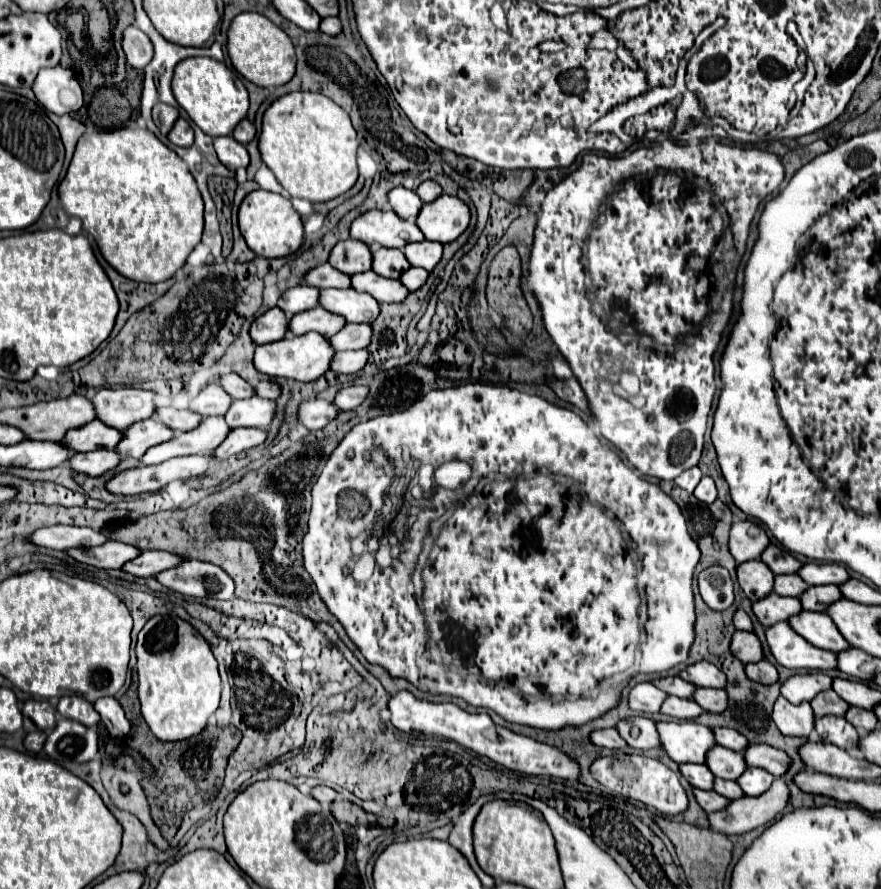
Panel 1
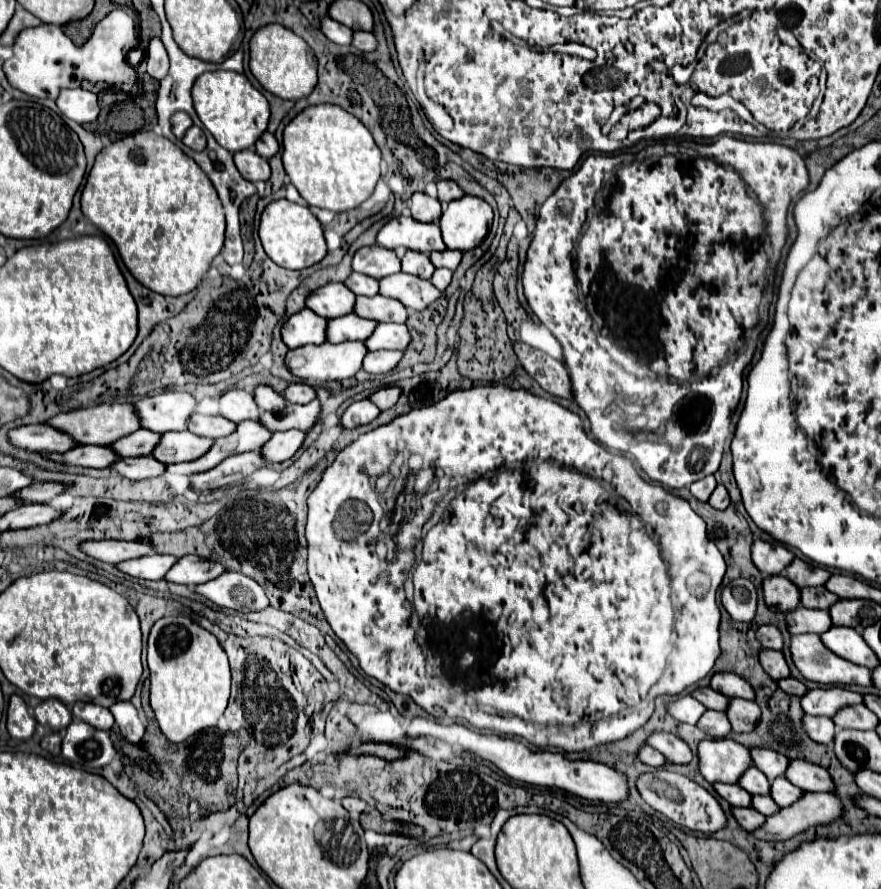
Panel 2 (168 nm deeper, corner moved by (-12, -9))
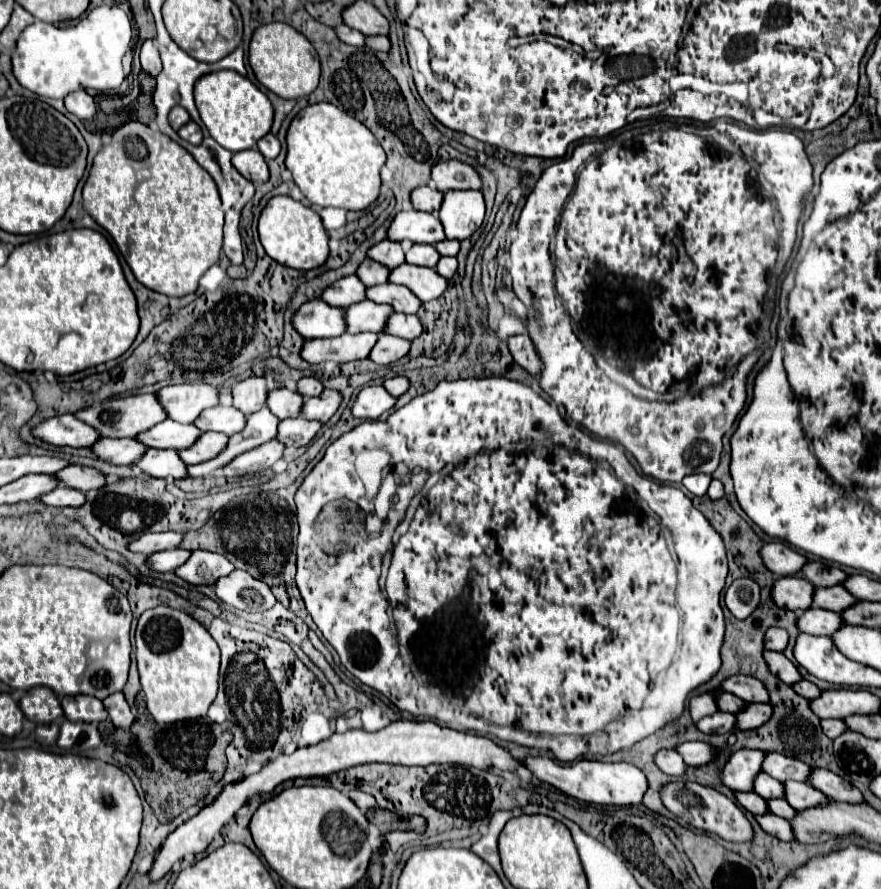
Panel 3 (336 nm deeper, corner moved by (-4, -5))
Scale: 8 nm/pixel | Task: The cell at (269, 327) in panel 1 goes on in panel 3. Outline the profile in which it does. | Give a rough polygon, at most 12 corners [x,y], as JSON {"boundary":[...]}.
{"boundary":[[308,301],[294,315],[306,339],[346,331],[344,309]]}

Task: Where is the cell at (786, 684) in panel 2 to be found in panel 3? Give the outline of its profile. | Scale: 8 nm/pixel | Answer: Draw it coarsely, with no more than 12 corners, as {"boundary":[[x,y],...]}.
{"boundary":[[798,681],[792,685],[796,693],[806,699],[820,697],[820,689],[806,681]]}

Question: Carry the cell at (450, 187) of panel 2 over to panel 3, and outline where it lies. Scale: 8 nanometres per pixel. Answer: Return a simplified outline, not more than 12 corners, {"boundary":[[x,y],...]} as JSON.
{"boundary":[[458,159],[438,161],[438,191],[482,189],[480,173]]}

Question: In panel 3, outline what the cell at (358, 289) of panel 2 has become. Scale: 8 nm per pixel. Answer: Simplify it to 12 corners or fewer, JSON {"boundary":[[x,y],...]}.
{"boundary":[[364,259],[356,271],[366,287],[386,283],[390,269]]}

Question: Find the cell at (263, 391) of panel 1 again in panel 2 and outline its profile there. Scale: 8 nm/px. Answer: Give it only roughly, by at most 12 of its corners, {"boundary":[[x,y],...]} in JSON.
{"boundary":[[294,383],[284,389],[288,403],[310,403],[316,391],[306,383]]}

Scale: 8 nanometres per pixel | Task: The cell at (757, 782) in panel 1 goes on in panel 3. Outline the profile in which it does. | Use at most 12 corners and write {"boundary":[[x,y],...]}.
{"boundary":[[786,781],[786,801],[798,811],[830,801],[810,783]]}

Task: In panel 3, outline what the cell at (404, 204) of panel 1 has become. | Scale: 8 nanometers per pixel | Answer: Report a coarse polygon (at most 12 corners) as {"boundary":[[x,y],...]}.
{"boundary":[[422,185],[412,191],[418,211],[436,213],[442,191]]}

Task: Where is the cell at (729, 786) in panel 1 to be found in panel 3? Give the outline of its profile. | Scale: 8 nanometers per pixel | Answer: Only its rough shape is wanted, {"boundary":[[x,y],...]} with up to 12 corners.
{"boundary":[[770,799],[770,813],[790,819],[798,813],[786,799]]}

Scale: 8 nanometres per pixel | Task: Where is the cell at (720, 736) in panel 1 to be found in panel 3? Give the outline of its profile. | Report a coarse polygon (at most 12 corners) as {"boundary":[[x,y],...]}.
{"boundary":[[766,753],[764,771],[778,781],[806,783],[812,767]]}

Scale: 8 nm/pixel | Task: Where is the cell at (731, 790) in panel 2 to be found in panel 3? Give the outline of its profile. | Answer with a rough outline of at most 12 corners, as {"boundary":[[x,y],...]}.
{"boundary":[[736,793],[740,805],[754,815],[768,813],[766,799],[758,793]]}

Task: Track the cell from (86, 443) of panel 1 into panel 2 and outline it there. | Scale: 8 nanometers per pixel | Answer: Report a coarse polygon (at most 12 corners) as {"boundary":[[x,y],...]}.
{"boundary":[[138,429],[106,447],[118,457],[150,455],[158,433]]}

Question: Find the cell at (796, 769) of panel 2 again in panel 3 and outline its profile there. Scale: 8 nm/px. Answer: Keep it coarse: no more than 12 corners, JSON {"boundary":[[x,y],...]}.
{"boundary":[[814,769],[810,785],[844,803],[864,803],[864,795],[828,769]]}

